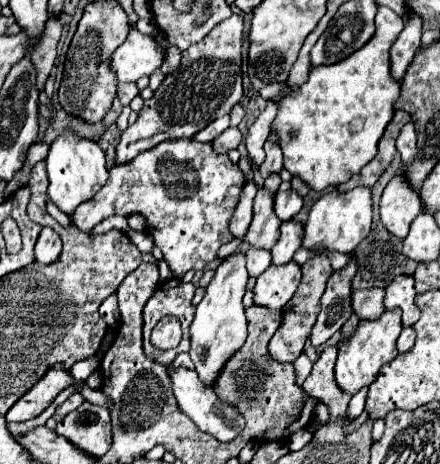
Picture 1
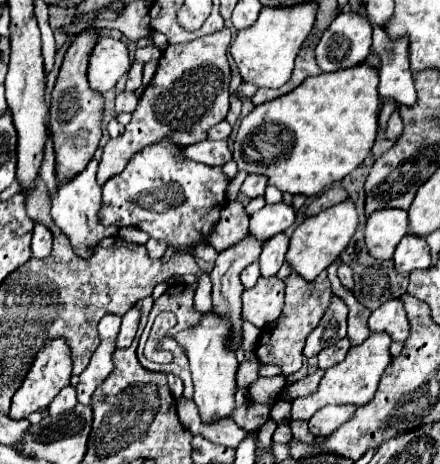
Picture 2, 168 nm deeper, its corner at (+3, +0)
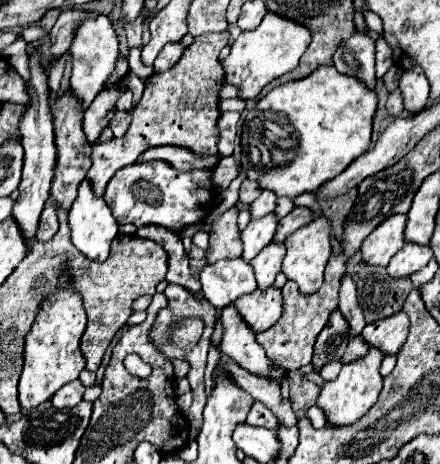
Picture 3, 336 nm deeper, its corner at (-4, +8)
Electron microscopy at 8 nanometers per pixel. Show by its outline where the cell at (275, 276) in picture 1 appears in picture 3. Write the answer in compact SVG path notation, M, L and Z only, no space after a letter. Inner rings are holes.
M273 286L263 292L255 290L253 294L247 294L235 302L237 314L257 334L271 328L279 320L281 308L283 308L281 290Z

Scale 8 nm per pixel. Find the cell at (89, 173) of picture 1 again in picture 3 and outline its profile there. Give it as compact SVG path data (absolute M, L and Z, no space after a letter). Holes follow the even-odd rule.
M87 180L81 182L79 194L69 212L69 228L73 246L89 260L103 262L109 256L111 240L117 236L119 226L111 216L103 198L97 198Z

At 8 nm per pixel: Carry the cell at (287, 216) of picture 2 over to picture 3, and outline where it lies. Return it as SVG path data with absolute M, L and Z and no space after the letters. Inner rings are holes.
M267 214L259 220L251 220L247 228L241 232L241 242L243 242L241 258L245 262L251 262L251 258L257 256L273 240L275 230L277 230L275 214Z

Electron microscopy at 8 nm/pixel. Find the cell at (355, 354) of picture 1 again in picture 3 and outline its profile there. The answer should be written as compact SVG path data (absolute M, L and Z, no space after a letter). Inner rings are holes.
M369 348L367 356L363 360L355 360L355 364L343 366L341 374L333 382L325 382L325 386L319 392L317 406L325 412L329 426L355 424L357 420L361 420L371 410L371 406L377 402L381 386L383 386L383 378L379 374L381 360L383 360L383 356L379 356L379 352Z

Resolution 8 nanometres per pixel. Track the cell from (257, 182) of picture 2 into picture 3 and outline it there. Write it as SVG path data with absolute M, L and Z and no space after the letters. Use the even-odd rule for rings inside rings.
M243 180L241 190L239 190L239 202L243 202L243 204L251 204L257 196L259 196L259 188L257 188L257 184L251 182L251 180Z

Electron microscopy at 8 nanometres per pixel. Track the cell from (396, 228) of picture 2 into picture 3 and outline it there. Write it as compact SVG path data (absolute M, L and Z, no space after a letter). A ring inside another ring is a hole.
M395 214L379 228L375 228L361 246L363 262L369 266L387 266L389 260L403 248L403 224L407 222L405 214Z

